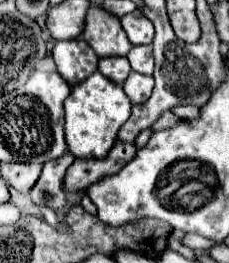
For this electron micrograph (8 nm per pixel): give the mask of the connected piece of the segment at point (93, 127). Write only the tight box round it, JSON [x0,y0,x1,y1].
[65,72,131,158]

